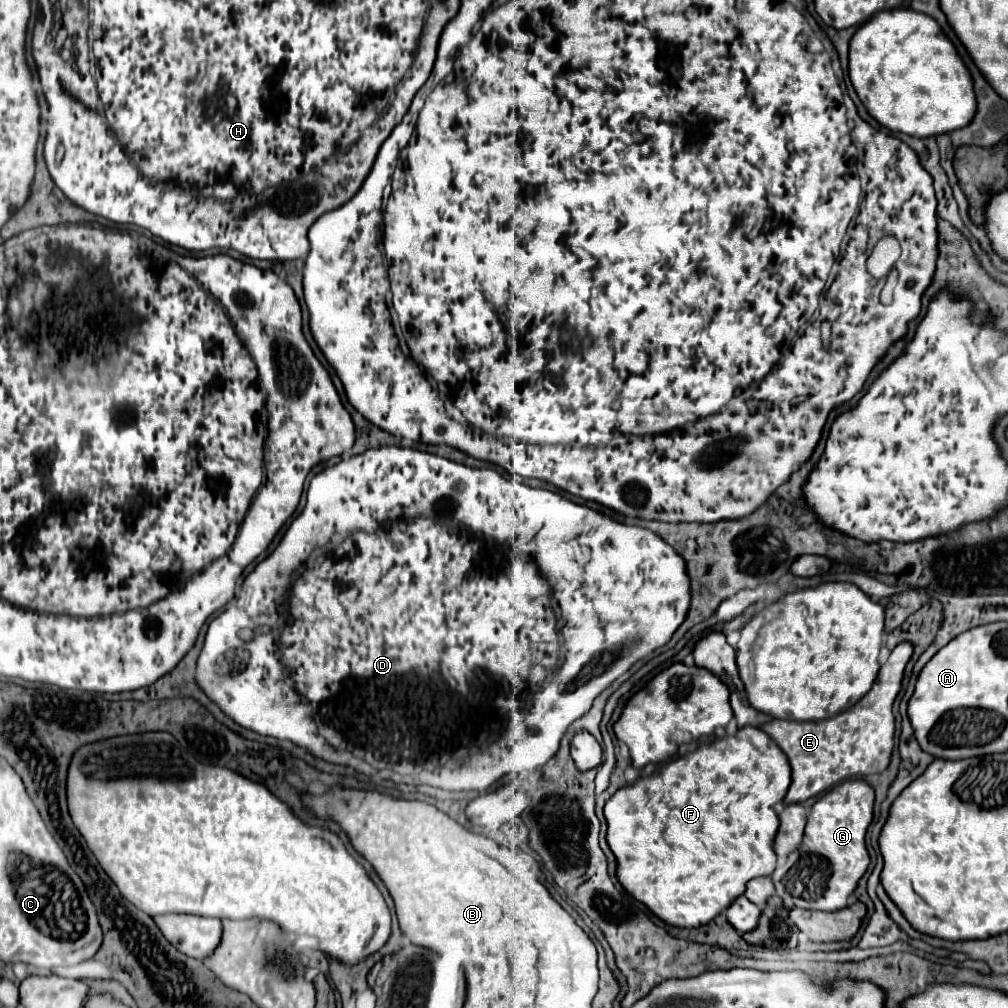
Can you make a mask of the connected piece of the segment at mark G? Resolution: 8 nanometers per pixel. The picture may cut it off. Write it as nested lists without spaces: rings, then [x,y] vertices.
[[[864,779],[844,781],[814,803],[802,845],[788,857],[786,865],[778,867],[772,875],[776,893],[788,907],[818,911],[838,911],[846,907],[850,893],[870,865],[864,837],[872,817],[874,789]]]

